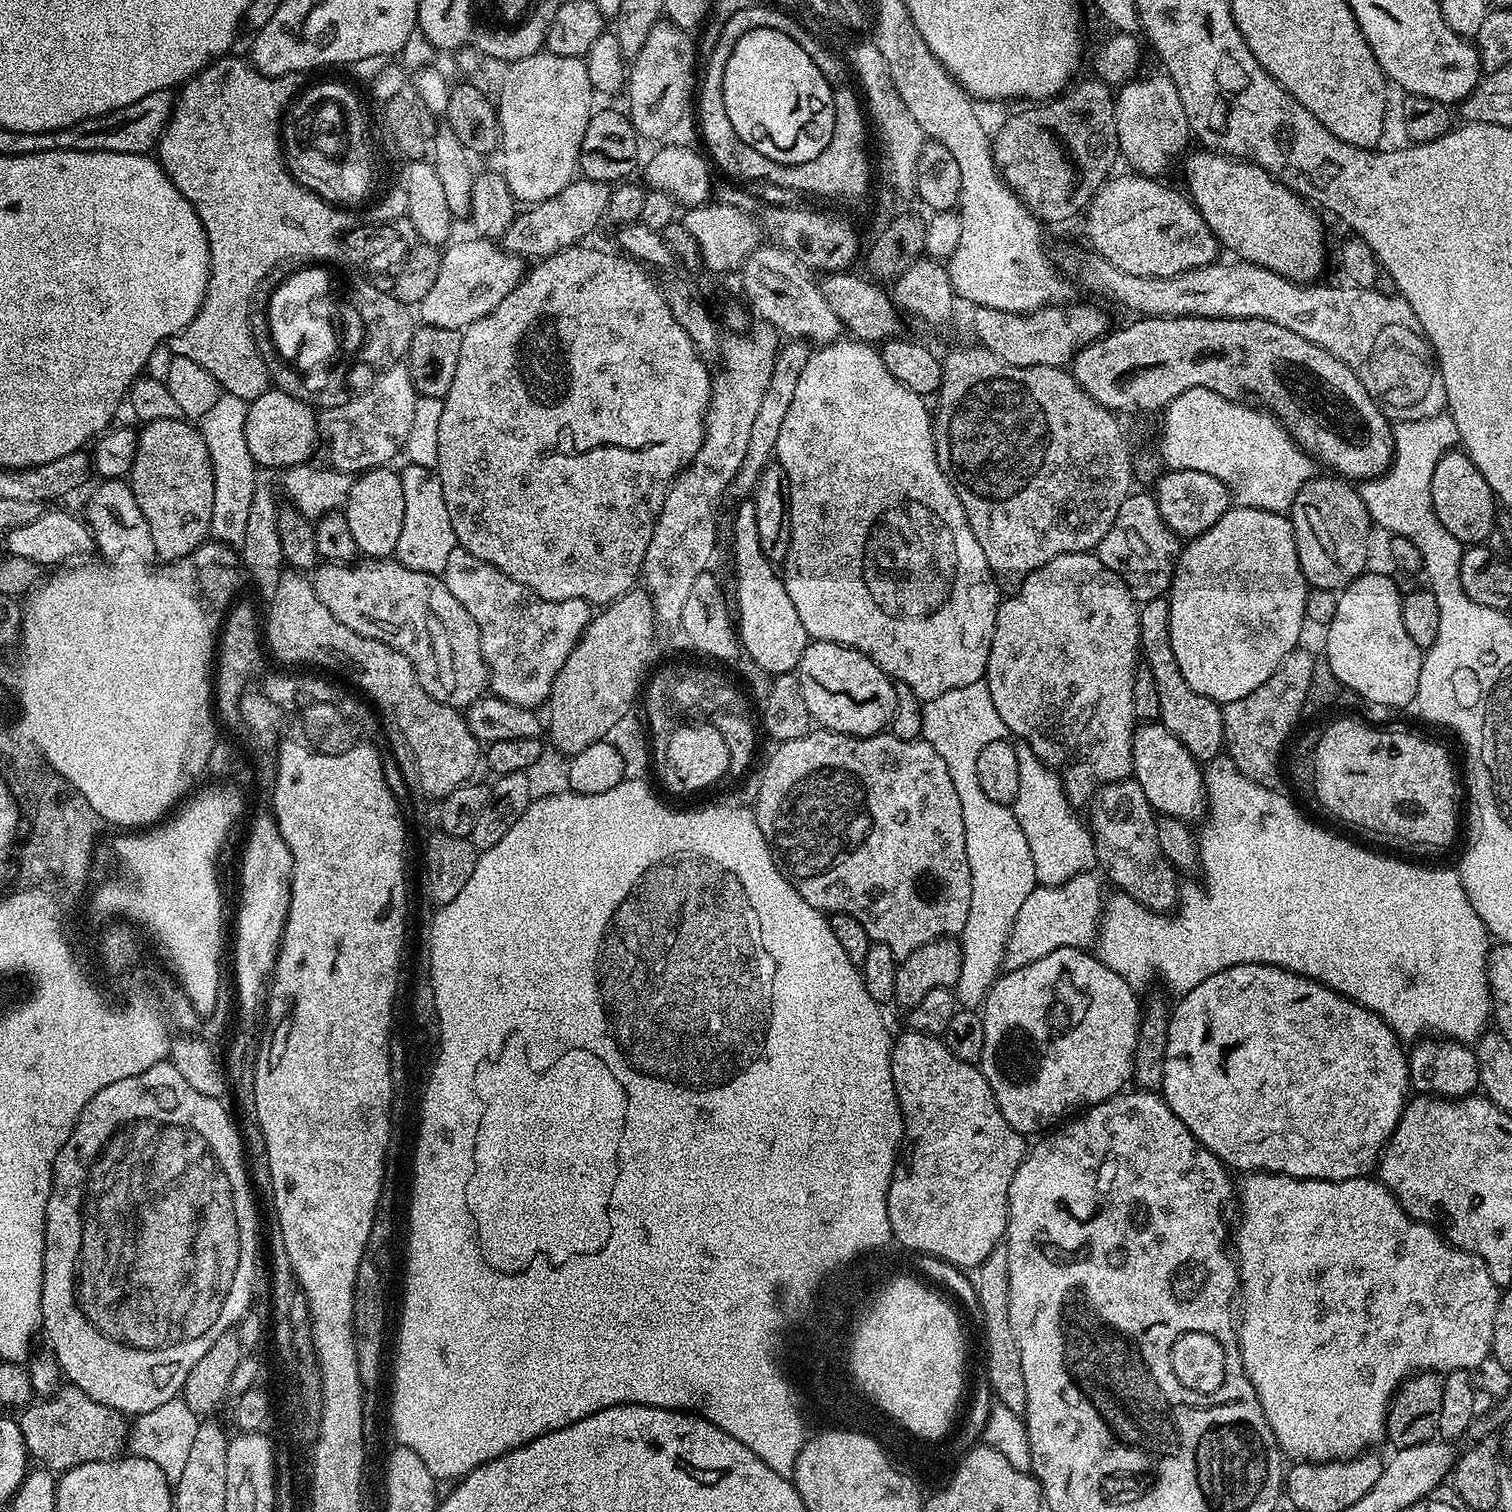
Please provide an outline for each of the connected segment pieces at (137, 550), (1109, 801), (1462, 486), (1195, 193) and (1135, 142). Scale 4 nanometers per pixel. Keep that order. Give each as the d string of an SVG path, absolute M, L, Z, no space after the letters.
M104 480L92 492L88 505L82 513L95 544L105 561L108 562L148 562L156 556L154 542L150 538L150 526L134 502L131 483L119 480Z
M1135 778L1102 786L1092 797L1091 808L1090 831L1099 871L1109 881L1112 879L1123 895L1134 898L1151 912L1171 913L1177 907L1182 884L1176 881L1178 872L1163 856L1158 844L1158 816L1153 812L1146 794L1142 794L1142 786L1138 786Z
M1463 450L1444 452L1438 458L1438 466L1434 466L1434 474L1430 478L1430 494L1434 502L1434 514L1438 514L1438 522L1458 538L1465 546L1480 546L1488 535L1496 528L1498 501L1490 490L1486 478L1474 466L1472 459Z
M1199 151L1183 161L1184 172L1188 175L1186 195L1202 214L1217 241L1223 247L1225 244L1236 255L1233 257L1245 264L1257 264L1266 270L1274 270L1288 280L1319 281L1324 272L1324 228L1316 217L1317 209L1303 196L1290 191L1283 182L1248 160L1237 160L1235 156L1224 156L1221 152Z
M1157 70L1153 76L1142 76L1119 85L1115 93L1120 156L1128 159L1133 173L1160 178L1176 159L1185 155L1184 147L1190 141L1188 119L1186 110L1182 110L1182 98L1178 98L1178 90L1167 74Z

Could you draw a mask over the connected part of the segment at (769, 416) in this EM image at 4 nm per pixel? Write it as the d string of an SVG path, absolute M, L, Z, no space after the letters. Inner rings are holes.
M789 339L777 352L774 374L770 374L766 394L762 394L762 406L758 406L758 414L750 430L750 446L746 446L746 458L742 458L742 466L732 480L730 492L731 495L736 495L736 498L751 497L756 491L756 483L762 470L773 459L778 434L782 430L782 421L785 420L786 413L790 410L790 402L794 402L794 386L798 386L798 374L802 374L809 355L809 345L803 339Z

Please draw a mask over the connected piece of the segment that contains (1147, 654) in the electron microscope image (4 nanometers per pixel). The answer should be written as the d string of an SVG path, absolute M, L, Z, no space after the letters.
M1167 595L1150 598L1139 605L1138 634L1143 663L1150 674L1154 674L1154 682L1158 686L1159 723L1164 724L1166 730L1170 730L1170 734L1174 734L1174 738L1186 746L1186 750L1190 750L1195 760L1215 760L1224 748L1224 710L1216 701L1198 694L1198 690L1190 690L1190 682L1186 682L1186 678L1182 678L1182 670L1178 670L1178 662L1170 646L1170 606Z

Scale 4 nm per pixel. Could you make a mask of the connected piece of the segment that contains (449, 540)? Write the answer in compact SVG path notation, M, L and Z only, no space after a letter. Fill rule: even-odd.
M407 467L399 469L402 495L406 498L406 515L402 518L402 534L398 534L398 546L394 556L410 570L442 574L446 570L446 562L450 562L450 554L458 545L454 526L450 526L450 513L446 511L446 498L442 498L440 475L431 468Z

